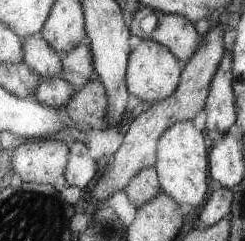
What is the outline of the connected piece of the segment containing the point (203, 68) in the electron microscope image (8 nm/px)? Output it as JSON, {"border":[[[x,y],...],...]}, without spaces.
{"border":[[[223,19],[214,21],[212,29],[205,34],[204,44],[198,47],[199,51],[195,53],[185,66],[184,73],[181,76],[179,87],[173,92],[172,96],[164,99],[162,102],[155,102],[147,111],[141,112],[134,123],[131,123],[129,130],[123,137],[121,147],[111,157],[114,159],[111,164],[108,164],[103,175],[99,177],[95,187],[93,187],[92,195],[95,201],[105,201],[114,193],[126,191],[129,182],[142,169],[155,167],[156,153],[159,148],[159,139],[167,132],[173,124],[177,122],[186,122],[195,119],[195,115],[204,109],[212,79],[216,75],[220,61],[227,52],[223,45],[223,34],[225,33],[226,25]]]}

